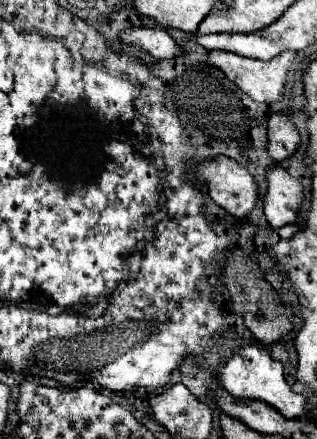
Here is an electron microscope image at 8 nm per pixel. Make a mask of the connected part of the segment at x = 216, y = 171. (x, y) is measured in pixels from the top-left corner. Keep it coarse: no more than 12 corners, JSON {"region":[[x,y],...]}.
{"region":[[218,156],[200,166],[210,198],[234,218],[254,210],[258,184]]}

